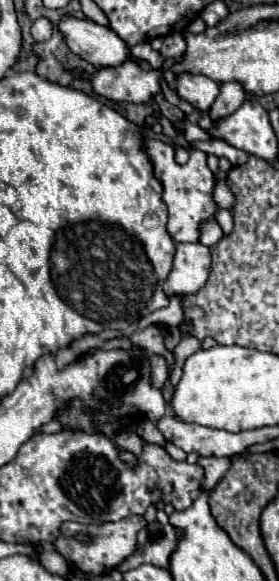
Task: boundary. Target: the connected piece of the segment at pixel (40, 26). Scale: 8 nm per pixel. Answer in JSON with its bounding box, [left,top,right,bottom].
[31,17,53,41]

